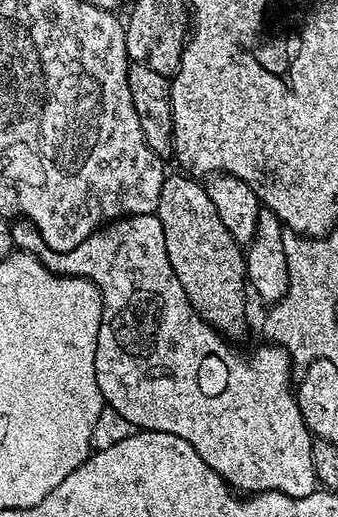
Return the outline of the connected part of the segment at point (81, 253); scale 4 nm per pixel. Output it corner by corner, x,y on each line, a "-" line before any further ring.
158,215
124,216
118,220
104,223
96,232
89,234
89,238
85,238
85,242
81,242
81,246
73,246
73,250
68,252
51,252
49,258
51,260
48,259
46,265
50,272
54,272
57,276
85,278
89,282
93,282
103,296
103,324
97,330
95,377
106,407
117,410
117,414
121,414
131,423
132,429
177,434
177,438
185,438
185,442
189,442
189,446
193,446
193,450
197,450
197,454
201,454
205,466
213,466
213,470
217,470
217,474
221,474
223,481
236,493
280,492
293,498
305,498
317,491
313,450
311,449
313,437
301,414
299,403
295,401
293,376
291,380
291,367
293,367
291,355
288,354
287,349
280,348
277,344
263,342
256,352
251,352
248,356
238,356
227,345
230,343
195,313
189,298
185,298
185,290
181,290
181,282
177,282
177,274
173,274
173,266
169,266
169,254
165,254
165,230
161,230

